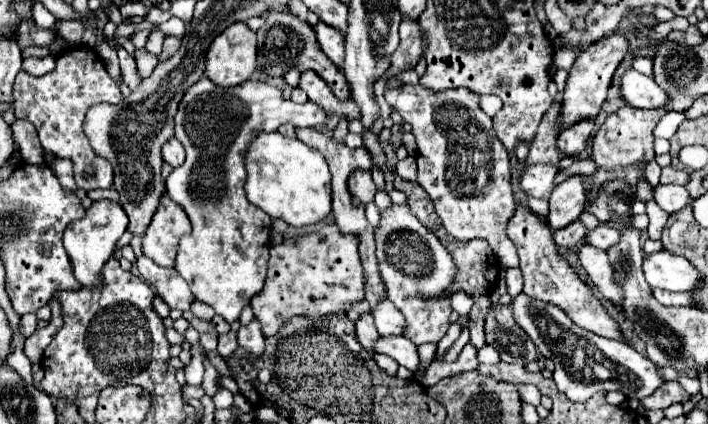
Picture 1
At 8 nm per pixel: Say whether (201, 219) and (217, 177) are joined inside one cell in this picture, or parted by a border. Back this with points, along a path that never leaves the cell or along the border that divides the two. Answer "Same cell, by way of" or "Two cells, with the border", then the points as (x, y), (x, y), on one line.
Same cell, by way of (202, 198)

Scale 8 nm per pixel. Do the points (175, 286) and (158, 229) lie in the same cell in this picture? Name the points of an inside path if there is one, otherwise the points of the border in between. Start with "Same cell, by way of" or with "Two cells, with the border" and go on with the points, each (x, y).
Two cells, with the border (144, 254), (146, 255), (146, 257), (153, 259), (158, 265), (161, 265), (162, 267), (175, 268)

